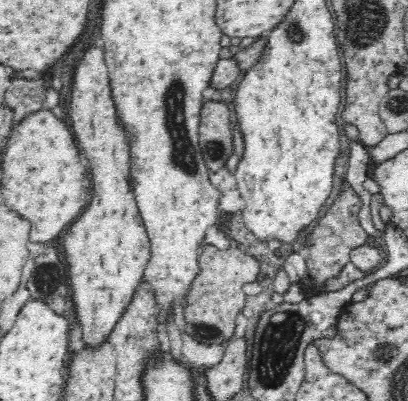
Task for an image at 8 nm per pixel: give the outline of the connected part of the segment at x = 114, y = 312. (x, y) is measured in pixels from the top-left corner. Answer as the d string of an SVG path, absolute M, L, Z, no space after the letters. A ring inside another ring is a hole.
M91 49L79 63L66 115L71 119L69 129L73 129L77 147L91 165L93 199L81 219L65 233L63 249L69 263L75 315L83 333L83 343L87 349L97 349L111 337L121 315L127 311L151 257L149 239L129 187L129 145L115 119L101 51Z

